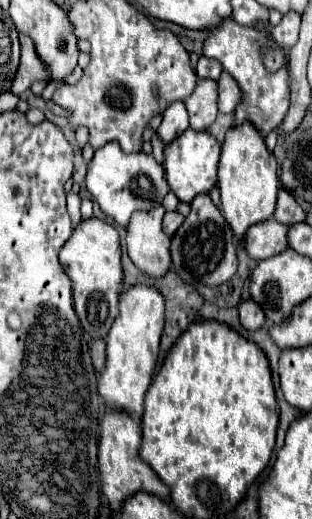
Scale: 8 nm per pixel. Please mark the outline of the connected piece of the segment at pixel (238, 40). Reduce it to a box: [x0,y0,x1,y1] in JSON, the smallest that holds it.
[203,19,289,135]

